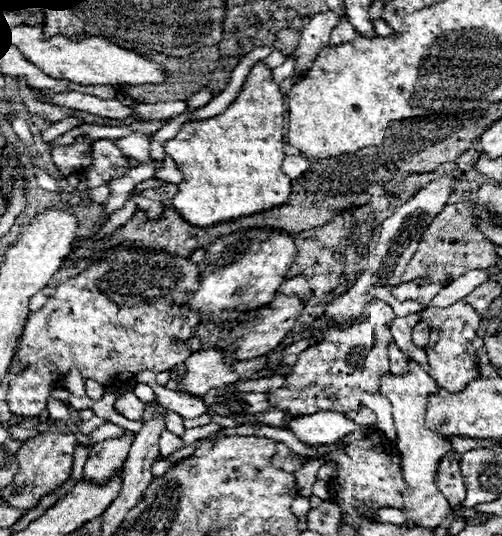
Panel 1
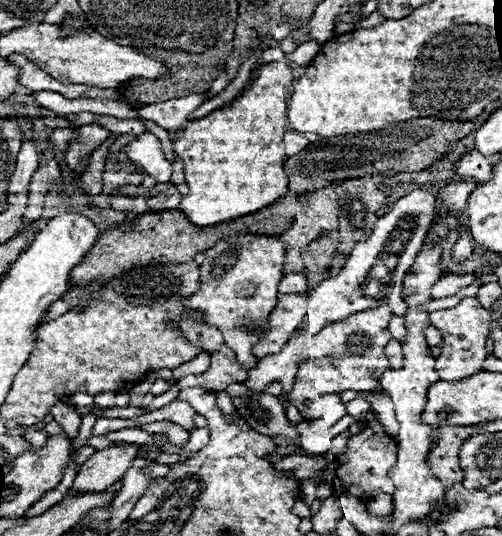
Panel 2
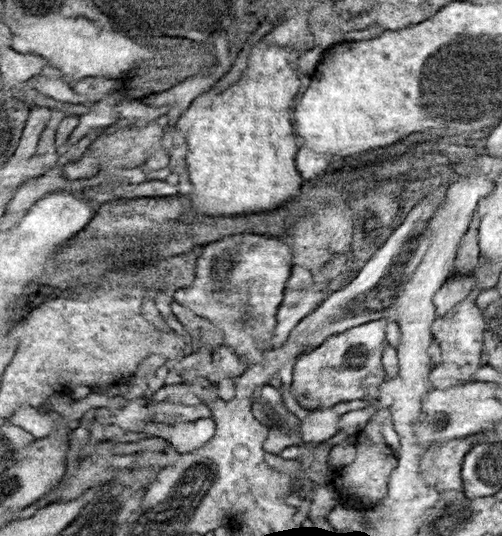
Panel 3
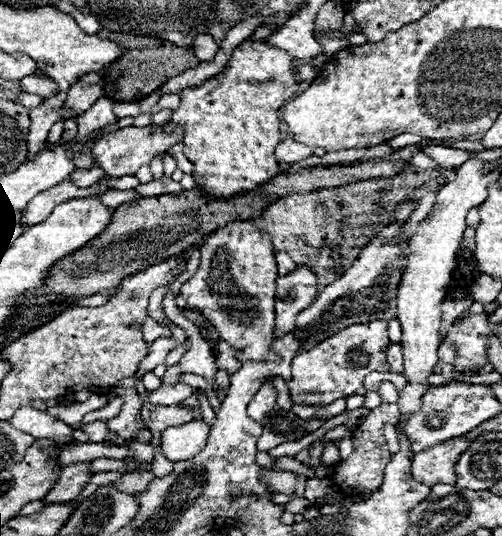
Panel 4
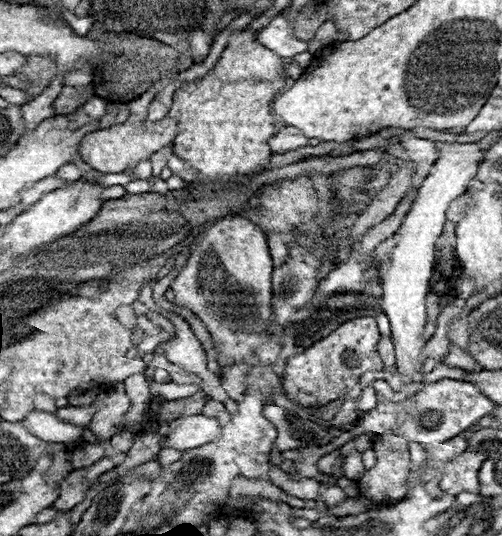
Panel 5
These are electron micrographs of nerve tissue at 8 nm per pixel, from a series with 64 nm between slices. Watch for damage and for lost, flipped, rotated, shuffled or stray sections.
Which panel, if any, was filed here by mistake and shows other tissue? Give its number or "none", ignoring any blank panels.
none

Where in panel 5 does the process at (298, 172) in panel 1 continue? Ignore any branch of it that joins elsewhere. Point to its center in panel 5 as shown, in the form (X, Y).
(288, 139)

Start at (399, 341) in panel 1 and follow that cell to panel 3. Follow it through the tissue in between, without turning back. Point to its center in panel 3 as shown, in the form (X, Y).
(393, 331)

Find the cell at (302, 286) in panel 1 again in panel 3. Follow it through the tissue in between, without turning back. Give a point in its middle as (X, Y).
(300, 279)

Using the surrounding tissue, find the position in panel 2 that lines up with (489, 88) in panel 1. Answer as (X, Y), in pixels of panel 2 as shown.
(480, 89)

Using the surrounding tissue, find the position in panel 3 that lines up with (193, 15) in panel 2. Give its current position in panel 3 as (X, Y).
(196, 1)

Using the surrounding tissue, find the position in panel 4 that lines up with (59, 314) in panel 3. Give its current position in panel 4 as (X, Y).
(68, 321)

